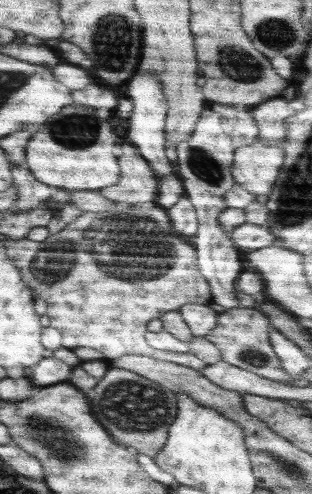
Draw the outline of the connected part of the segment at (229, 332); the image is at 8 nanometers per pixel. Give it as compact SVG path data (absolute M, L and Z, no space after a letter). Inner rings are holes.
M241 307L220 312L216 327L204 338L218 347L222 361L266 379L287 383L293 377L282 369L279 357L271 346L269 340L271 330L268 318L259 309Z

